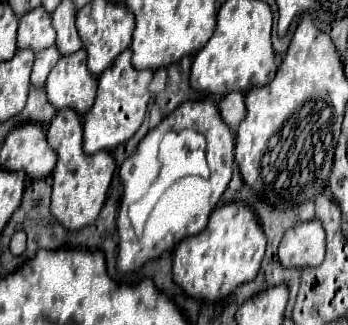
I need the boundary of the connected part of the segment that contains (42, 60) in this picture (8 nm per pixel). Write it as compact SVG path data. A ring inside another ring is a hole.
M56 46L48 48L48 50L42 50L40 54L36 54L36 60L34 60L34 70L32 70L32 86L34 88L42 88L46 78L48 78L48 72L52 70L52 66L60 60L60 52L56 50Z

